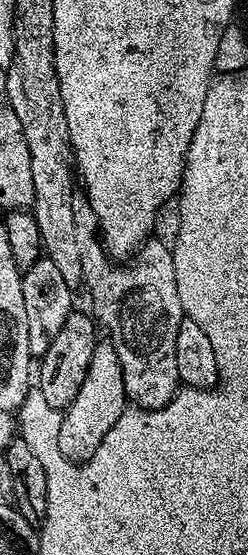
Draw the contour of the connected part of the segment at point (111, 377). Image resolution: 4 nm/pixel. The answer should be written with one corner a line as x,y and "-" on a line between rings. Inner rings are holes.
97,344
94,348
94,356
90,360
90,368
86,380
82,380
82,388
78,388
78,396
74,400
74,404
70,404
68,409
63,411
62,420
59,419
58,425
58,448
62,452
62,456
66,456
68,461
77,464
87,462
93,458
98,452
98,444
102,444
102,440
106,436
106,432
110,432
110,428
116,426
119,418
124,417
126,409
126,395
124,393
124,381
122,380
122,368
118,364
118,356
114,352
114,348
110,344

